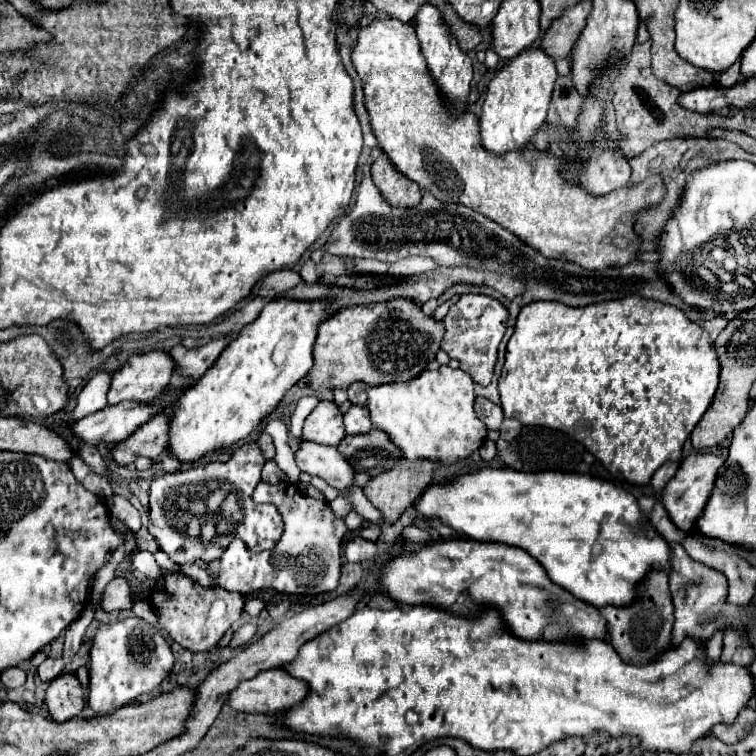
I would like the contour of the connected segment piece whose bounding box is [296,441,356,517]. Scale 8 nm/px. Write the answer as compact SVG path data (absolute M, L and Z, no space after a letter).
M302 441L300 449L296 451L296 463L298 463L300 471L304 471L308 475L316 475L340 491L340 499L332 501L330 507L336 515L346 517L346 513L352 509L352 503L346 499L346 491L350 487L354 487L356 471L342 457L342 453L330 445Z

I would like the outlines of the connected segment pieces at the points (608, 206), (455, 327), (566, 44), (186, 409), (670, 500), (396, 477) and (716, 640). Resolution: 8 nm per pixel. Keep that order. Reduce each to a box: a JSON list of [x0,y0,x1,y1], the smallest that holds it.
[[350,19,664,269],[440,295,508,385],[542,1,592,59],[168,301,328,463],[662,453,724,531],[364,457,436,525],[706,631,724,661]]

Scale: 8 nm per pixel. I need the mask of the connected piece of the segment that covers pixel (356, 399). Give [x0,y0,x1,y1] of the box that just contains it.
[348,383,368,407]

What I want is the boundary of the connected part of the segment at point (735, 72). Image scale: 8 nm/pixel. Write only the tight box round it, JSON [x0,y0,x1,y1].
[718,61,740,87]

